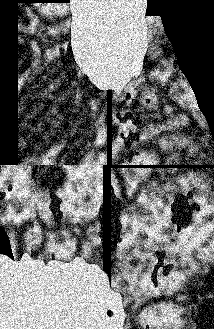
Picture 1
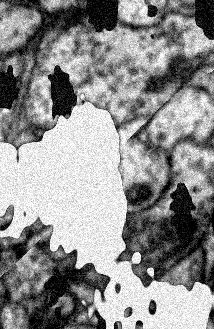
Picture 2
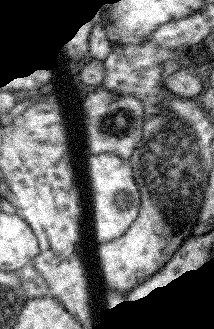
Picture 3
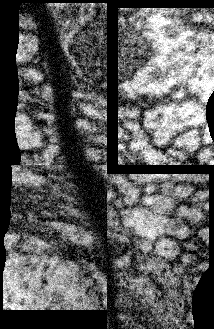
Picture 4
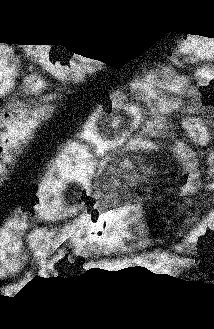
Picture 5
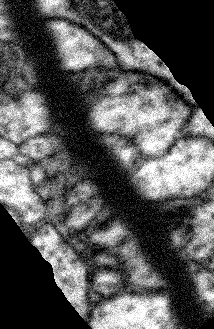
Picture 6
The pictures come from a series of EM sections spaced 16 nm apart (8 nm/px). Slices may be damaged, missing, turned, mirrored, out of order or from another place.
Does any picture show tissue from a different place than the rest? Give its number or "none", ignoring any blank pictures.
4

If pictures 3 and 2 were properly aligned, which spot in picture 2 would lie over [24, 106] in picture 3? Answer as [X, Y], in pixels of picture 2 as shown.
[24, 84]

